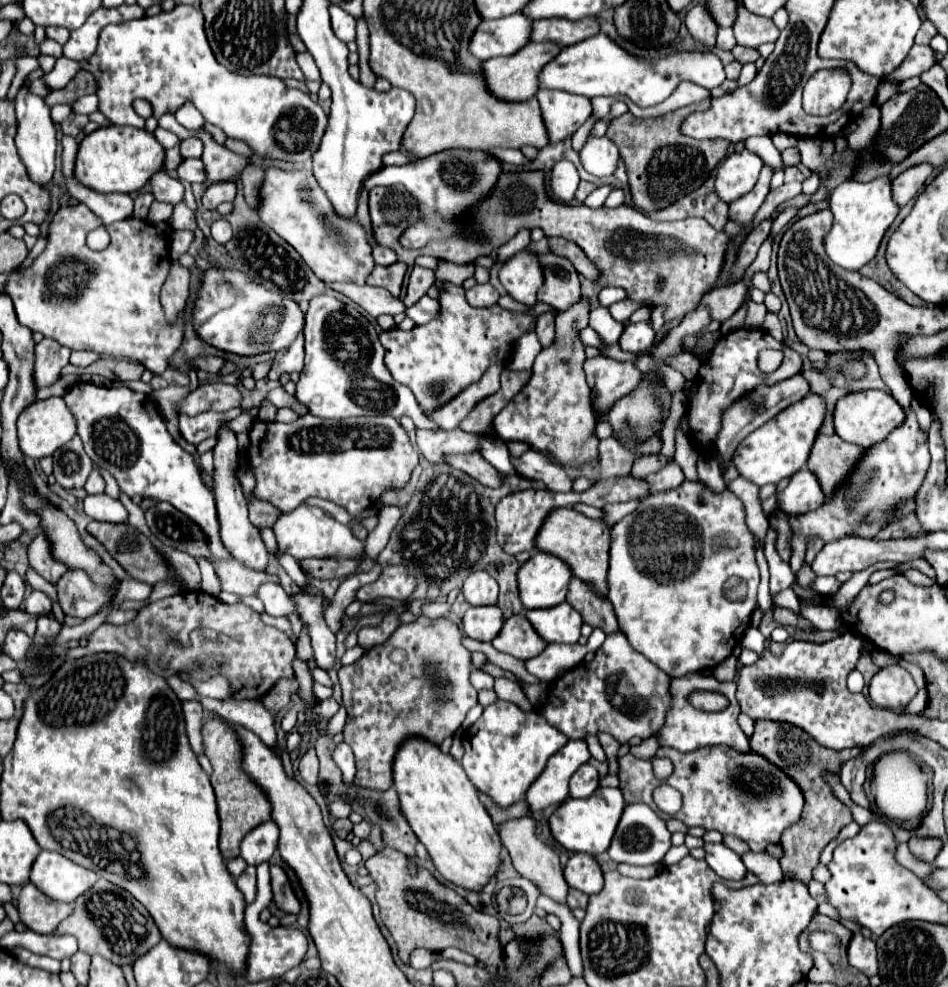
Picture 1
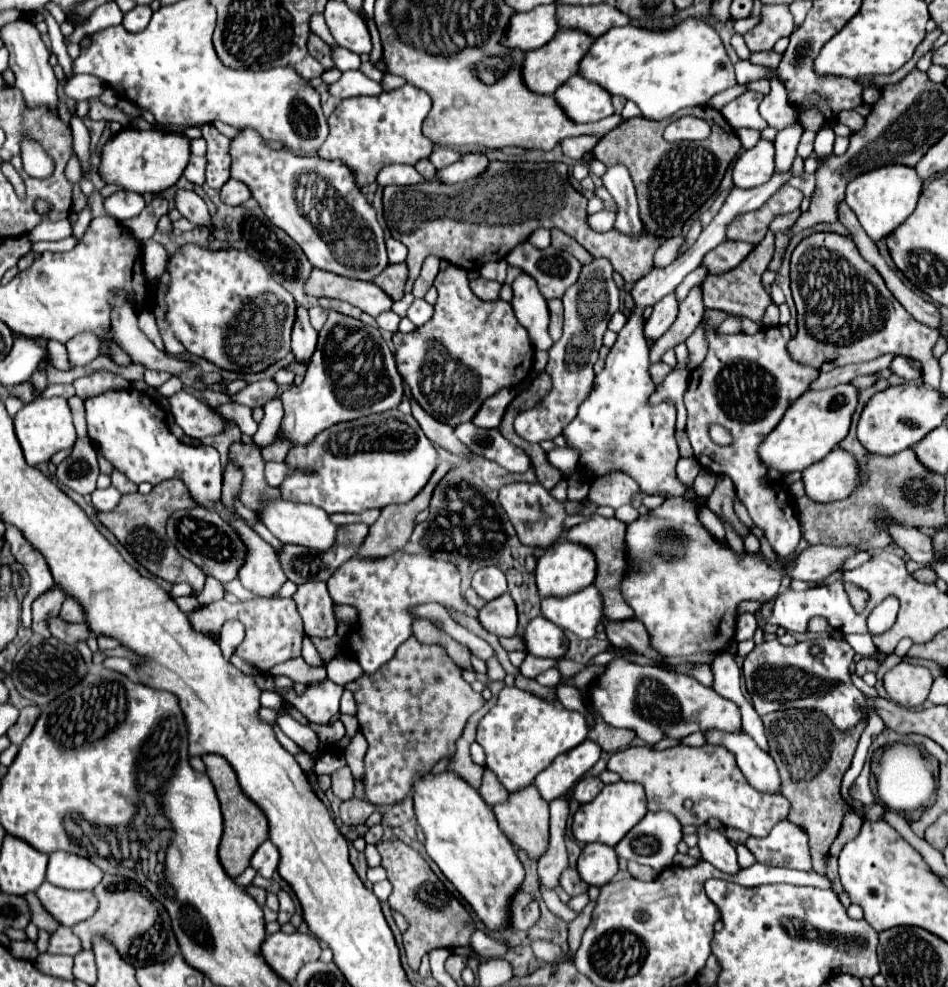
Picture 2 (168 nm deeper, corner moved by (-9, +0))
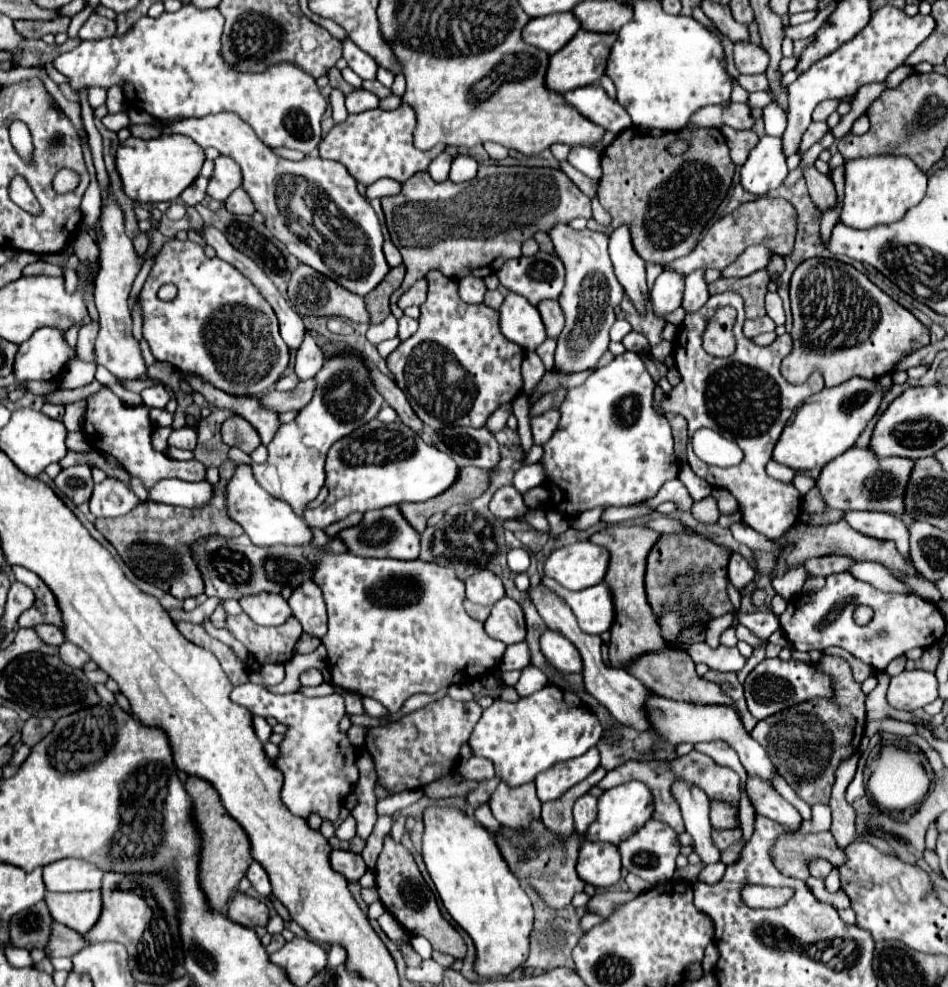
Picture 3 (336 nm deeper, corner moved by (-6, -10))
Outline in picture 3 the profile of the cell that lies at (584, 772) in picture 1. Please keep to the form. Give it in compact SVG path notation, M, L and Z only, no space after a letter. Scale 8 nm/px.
M588 794L580 796L576 800L576 804L574 804L574 828L580 834L584 834L586 828L596 820L596 812L598 812L596 798L594 796L588 796Z

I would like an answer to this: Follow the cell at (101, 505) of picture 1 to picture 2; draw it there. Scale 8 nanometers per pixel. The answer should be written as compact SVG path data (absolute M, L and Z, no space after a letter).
M109 486L109 488L105 488L105 490L99 490L99 488L97 488L97 490L91 494L93 506L95 506L99 512L109 512L109 510L113 510L113 508L117 506L119 498L121 498L121 492L115 490L113 486Z

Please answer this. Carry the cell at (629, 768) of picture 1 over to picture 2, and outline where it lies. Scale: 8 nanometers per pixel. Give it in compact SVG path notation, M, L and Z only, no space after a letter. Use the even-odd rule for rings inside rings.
M629 746L609 758L607 770L617 772L621 780L643 784L649 810L667 810L675 814L683 826L701 826L701 822L707 822L709 818L719 818L723 826L733 826L749 836L763 838L781 818L787 818L789 814L789 800L783 794L757 794L751 790L733 754L723 746L675 746L669 750ZM685 800L693 802L691 810L685 810Z

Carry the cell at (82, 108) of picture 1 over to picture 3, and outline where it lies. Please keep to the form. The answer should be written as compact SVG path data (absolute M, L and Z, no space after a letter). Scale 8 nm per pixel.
M114 86L114 88L108 90L106 106L108 106L108 112L120 112L120 110L124 110L124 94L122 94L122 88Z

